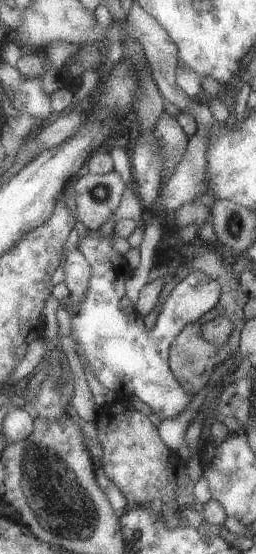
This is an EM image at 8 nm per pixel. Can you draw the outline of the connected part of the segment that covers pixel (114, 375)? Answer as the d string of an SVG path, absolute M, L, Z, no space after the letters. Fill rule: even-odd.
M89 230L86 231L86 234L83 238L80 237L79 242L74 242L74 244L78 244L77 249L84 255L84 258L88 261L88 264L91 268L91 277L89 280L89 285L87 288L87 293L85 296L85 299L79 303L79 304L73 304L71 306L71 329L69 330L69 336L72 337L72 340L76 343L78 343L78 347L80 347L83 350L83 354L80 355L77 352L78 347L74 347L74 350L76 352L76 355L80 358L80 362L85 367L88 367L94 374L96 380L104 386L104 388L108 388L108 390L114 391L116 394L116 398L118 399L121 395L126 394L126 396L136 396L136 398L140 399L140 402L144 402L144 404L147 404L152 412L160 418L160 420L164 419L171 419L175 416L178 416L183 410L186 410L186 407L188 406L188 403L192 400L192 395L189 395L181 386L180 383L174 378L173 374L171 373L170 367L169 367L169 361L168 361L168 351L172 350L172 342L173 338L176 338L178 336L178 333L188 324L192 324L194 321L197 321L200 319L203 314L206 314L209 312L211 308L214 308L218 302L219 299L219 286L218 283L208 275L202 274L200 271L192 271L190 274L186 275L176 286L171 290L171 293L165 298L165 301L163 302L160 312L157 314L157 320L153 322L149 327L147 327L143 323L143 318L140 316L135 315L134 312L130 312L126 314L121 309L121 298L125 296L124 294L124 288L122 288L122 276L126 277L128 273L131 271L131 269L128 267L128 264L126 263L124 257L121 253L116 251L113 248L113 245L111 244L111 240L113 238L113 234L110 236L107 236L105 238L97 238L96 235L89 234Z

